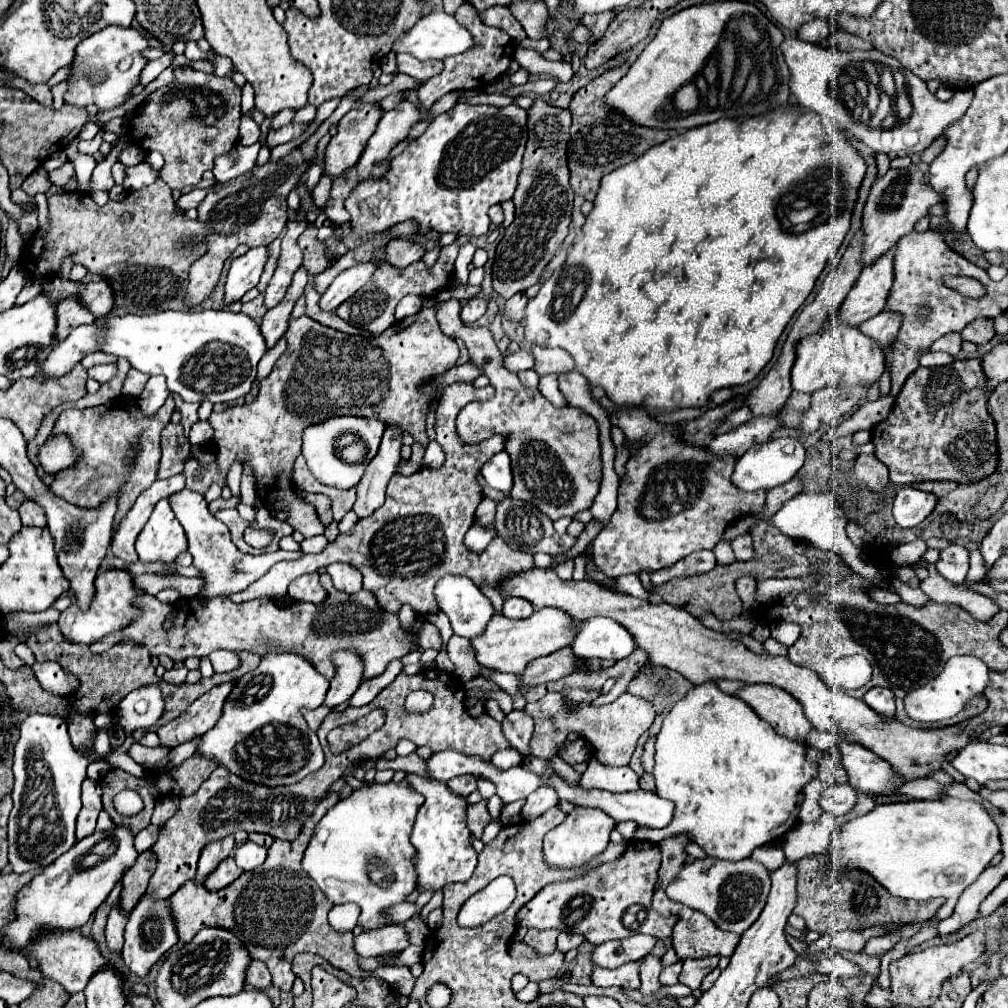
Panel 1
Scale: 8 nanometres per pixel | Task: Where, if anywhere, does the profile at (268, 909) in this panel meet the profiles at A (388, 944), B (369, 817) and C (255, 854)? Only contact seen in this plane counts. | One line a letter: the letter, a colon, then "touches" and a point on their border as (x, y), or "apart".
A: touches (355, 949)
B: touches (304, 852)
C: touches (259, 865)

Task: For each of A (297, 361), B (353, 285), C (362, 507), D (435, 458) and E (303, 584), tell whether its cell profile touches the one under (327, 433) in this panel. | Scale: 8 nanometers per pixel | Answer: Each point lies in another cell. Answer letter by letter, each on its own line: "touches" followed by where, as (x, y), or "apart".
A: touches (338, 416)
B: apart
C: touches (373, 455)
D: apart
E: apart

